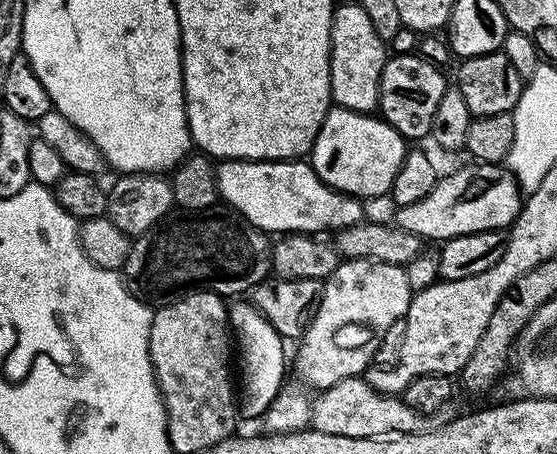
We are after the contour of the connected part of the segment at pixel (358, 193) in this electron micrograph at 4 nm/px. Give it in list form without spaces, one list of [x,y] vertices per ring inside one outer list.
[[[334,106],[326,113],[308,160],[315,174],[337,192],[359,198],[385,197],[407,151],[408,141],[377,115]]]

